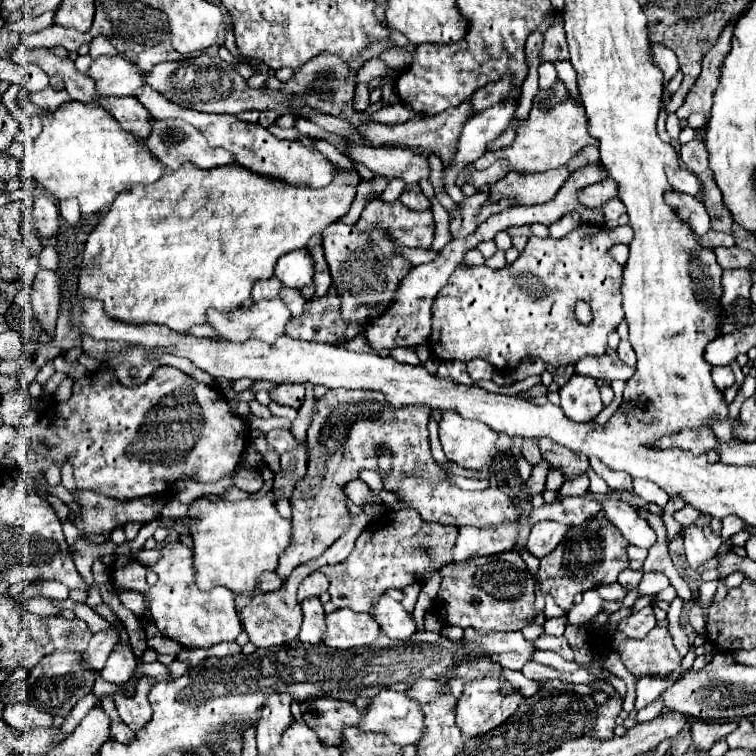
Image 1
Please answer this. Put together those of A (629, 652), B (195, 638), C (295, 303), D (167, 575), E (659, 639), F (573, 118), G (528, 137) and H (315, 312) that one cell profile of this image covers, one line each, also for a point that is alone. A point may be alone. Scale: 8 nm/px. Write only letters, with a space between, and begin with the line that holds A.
A E
B D
C
F G
H

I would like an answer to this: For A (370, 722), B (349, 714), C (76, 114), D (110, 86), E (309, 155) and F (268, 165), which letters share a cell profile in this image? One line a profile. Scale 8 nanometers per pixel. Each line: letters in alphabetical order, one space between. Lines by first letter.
A
B
C
D
E F

